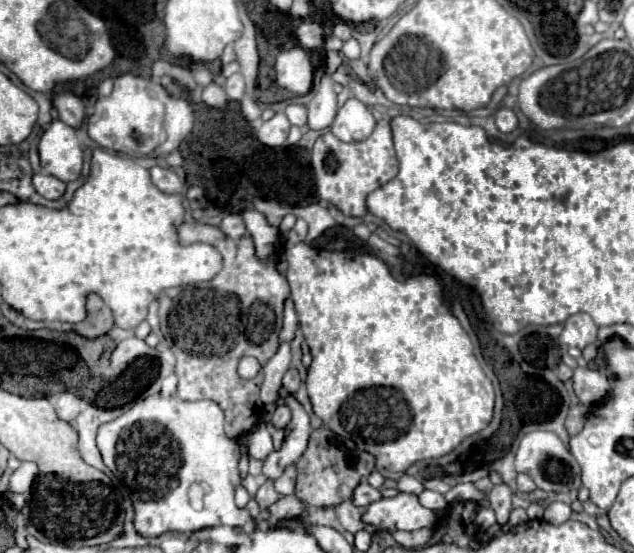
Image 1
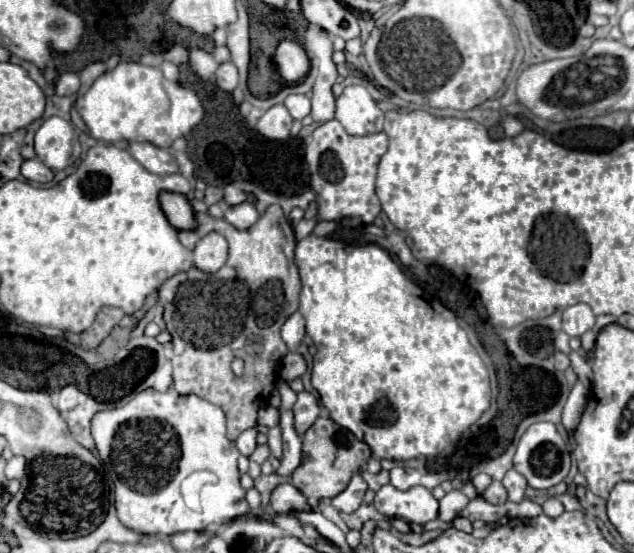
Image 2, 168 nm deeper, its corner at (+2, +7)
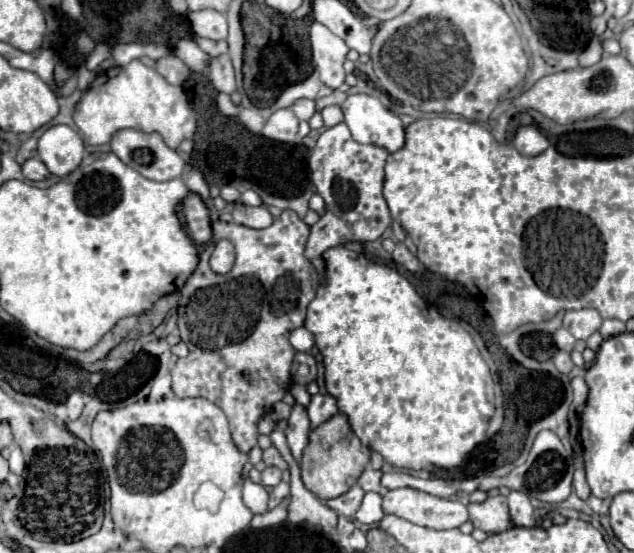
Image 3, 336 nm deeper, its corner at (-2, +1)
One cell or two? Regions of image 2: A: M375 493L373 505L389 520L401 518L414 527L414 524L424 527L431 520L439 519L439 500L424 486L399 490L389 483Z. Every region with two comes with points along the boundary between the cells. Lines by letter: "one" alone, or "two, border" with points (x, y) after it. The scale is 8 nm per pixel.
A: one

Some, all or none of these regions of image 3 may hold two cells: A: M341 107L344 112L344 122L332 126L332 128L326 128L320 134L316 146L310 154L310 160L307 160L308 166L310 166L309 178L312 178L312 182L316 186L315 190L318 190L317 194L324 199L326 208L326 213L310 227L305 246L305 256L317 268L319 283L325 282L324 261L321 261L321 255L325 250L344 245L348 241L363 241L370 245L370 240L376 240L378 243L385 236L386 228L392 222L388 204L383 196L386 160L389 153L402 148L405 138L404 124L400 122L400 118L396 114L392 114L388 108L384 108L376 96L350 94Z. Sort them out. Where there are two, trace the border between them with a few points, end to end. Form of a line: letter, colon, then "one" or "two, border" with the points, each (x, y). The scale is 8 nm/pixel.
A: two, border (344, 121), (350, 135), (354, 139), (361, 143), (381, 145), (388, 153)

